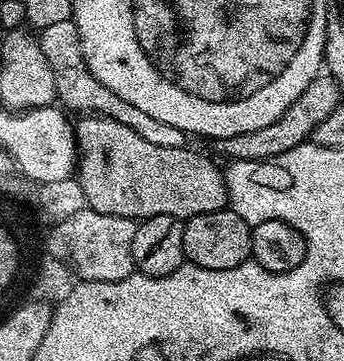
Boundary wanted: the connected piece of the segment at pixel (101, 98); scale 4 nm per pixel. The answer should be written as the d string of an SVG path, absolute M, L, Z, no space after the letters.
M63 20L44 28L38 34L38 43L48 59L48 66L52 68L52 80L56 80L57 101L67 111L79 110L77 113L82 116L111 118L116 120L116 124L124 124L124 128L132 128L132 132L144 136L144 140L149 140L151 144L160 144L160 148L180 148L187 145L188 136L183 130L147 116L143 110L136 108L136 104L128 104L128 100L116 96L112 88L104 88L104 84L100 84L96 76L92 76L88 64L84 64L80 32L73 20Z

